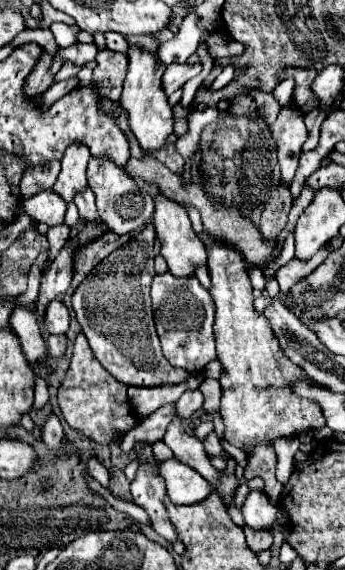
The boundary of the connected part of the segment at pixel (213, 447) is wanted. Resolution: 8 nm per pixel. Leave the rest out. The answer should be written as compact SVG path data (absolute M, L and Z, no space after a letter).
M214 431L208 433L208 435L202 439L202 443L204 443L204 449L206 449L208 455L216 455L216 457L220 457L220 455L224 453L224 451L222 451L222 445L220 445L220 441L218 441L218 437L216 437Z

